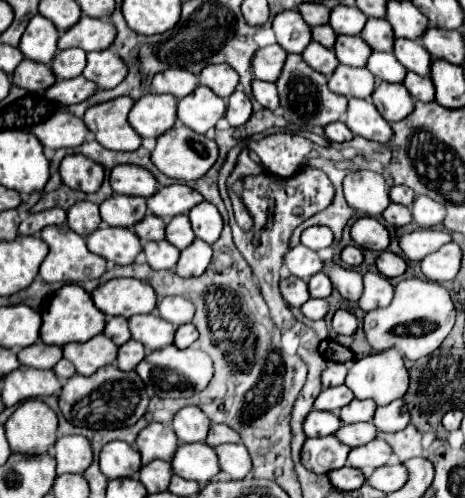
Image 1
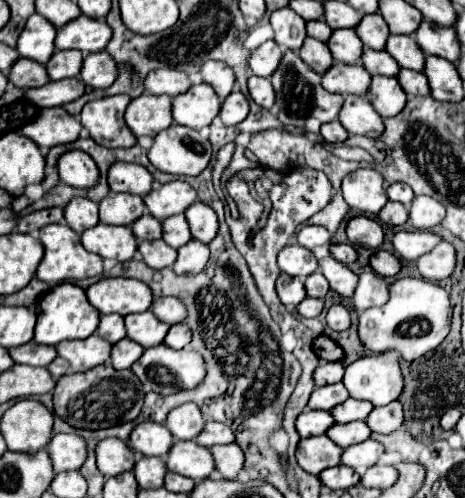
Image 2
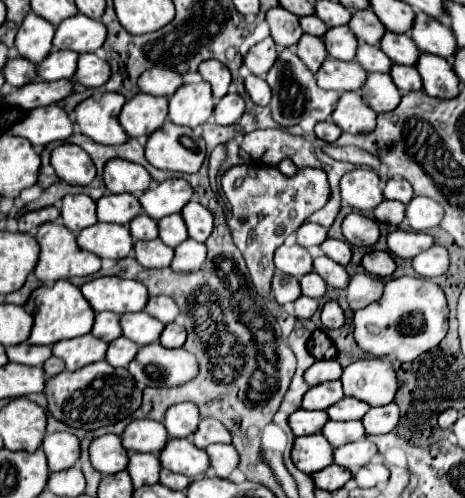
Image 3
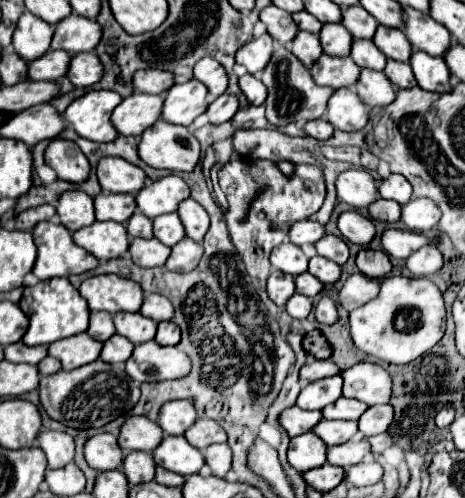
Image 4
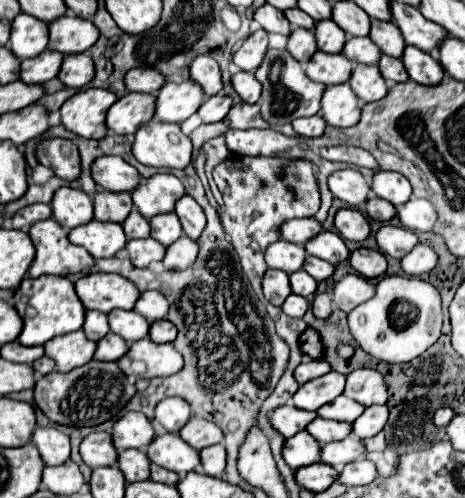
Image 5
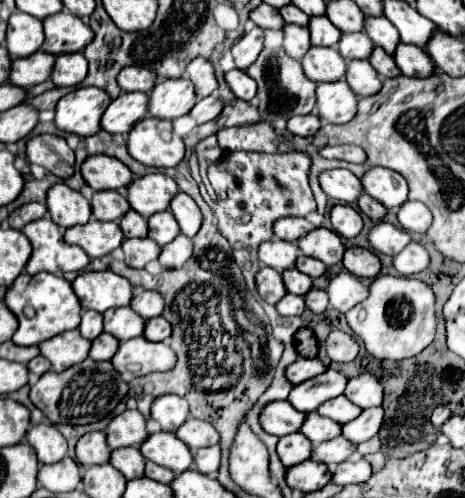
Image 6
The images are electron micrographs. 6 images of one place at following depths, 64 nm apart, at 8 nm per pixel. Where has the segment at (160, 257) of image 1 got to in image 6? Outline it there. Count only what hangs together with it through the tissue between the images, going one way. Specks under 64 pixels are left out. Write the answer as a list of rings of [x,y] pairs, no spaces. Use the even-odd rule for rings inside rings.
[[[150,238],[124,240],[120,248],[124,250],[124,262],[132,268],[144,268],[150,260],[156,260],[160,254],[160,246]]]

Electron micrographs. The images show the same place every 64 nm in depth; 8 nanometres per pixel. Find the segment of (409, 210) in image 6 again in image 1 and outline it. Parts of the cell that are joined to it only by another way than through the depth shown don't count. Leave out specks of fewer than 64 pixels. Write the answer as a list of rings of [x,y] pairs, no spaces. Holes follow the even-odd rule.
[[[416,196],[412,202],[412,220],[420,226],[420,228],[434,228],[440,226],[442,220],[446,216],[446,208],[428,198],[428,196]]]

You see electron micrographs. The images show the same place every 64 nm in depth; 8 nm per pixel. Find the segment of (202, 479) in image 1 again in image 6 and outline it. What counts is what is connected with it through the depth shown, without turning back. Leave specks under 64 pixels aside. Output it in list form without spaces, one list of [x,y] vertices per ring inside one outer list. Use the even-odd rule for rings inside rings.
[[[174,432],[150,434],[140,444],[140,452],[144,458],[148,458],[164,468],[170,468],[174,472],[174,476],[188,470],[192,464],[192,454],[190,454],[188,446],[180,438],[176,438]]]

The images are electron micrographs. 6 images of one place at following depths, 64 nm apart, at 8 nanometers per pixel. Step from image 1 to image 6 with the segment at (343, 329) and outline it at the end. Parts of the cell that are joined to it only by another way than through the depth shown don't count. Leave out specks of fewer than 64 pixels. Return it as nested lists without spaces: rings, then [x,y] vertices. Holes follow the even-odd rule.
[[[312,288],[308,294],[304,294],[304,302],[314,314],[322,314],[328,308],[328,296],[324,290],[318,288]]]

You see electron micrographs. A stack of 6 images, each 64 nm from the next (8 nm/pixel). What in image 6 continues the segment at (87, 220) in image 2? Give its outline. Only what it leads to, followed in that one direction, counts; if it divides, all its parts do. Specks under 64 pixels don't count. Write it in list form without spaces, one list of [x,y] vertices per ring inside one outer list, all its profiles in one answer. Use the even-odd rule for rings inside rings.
[[[58,182],[46,192],[46,208],[50,218],[62,226],[70,228],[76,224],[84,224],[90,220],[90,202],[76,190]]]

